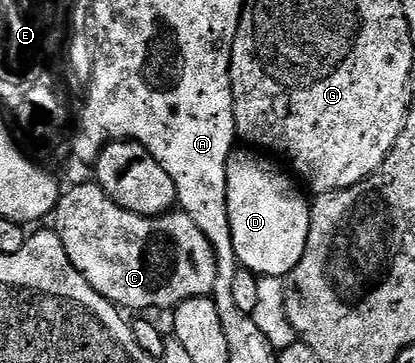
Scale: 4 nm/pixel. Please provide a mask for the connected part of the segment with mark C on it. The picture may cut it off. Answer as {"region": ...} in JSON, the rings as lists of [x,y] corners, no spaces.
{"region":[[[90,183],[79,184],[68,192],[66,189],[60,195],[53,213],[53,230],[61,238],[61,246],[65,246],[71,265],[83,275],[89,286],[93,286],[93,290],[97,290],[97,294],[120,309],[132,308],[135,314],[147,314],[150,308],[173,310],[186,300],[211,296],[217,278],[215,252],[189,214],[182,210],[164,212],[162,216],[133,214],[117,207],[98,183]]]}

